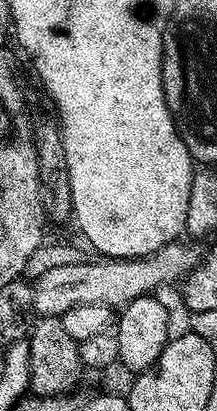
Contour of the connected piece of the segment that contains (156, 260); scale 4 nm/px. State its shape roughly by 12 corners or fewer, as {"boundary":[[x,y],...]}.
{"boundary":[[197,245],[142,258],[87,258],[34,281],[34,311],[61,318],[81,302],[119,310],[178,285]]}

